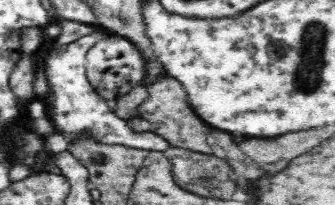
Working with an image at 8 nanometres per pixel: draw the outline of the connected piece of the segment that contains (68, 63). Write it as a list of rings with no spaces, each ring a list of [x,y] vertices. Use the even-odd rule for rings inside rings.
[[[96,35],[83,36],[77,41],[58,47],[53,44],[51,50],[43,59],[45,75],[48,86],[54,95],[52,120],[56,125],[57,132],[68,133],[70,139],[77,139],[77,135],[88,133],[97,141],[109,145],[124,145],[137,149],[164,152],[172,145],[154,131],[135,131],[127,121],[117,117],[111,111],[111,105],[105,101],[89,83],[86,76],[86,53],[97,41]]]

